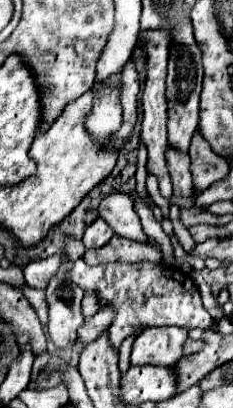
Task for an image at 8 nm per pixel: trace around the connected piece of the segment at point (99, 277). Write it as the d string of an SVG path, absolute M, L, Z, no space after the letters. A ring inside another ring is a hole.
M79 257L77 261L71 261L69 279L77 283L83 291L97 293L101 305L111 301L117 307L117 315L109 329L109 343L113 343L113 349L117 351L127 337L135 337L139 331L147 327L177 325L183 329L193 329L193 327L207 329L213 325L213 317L203 307L199 287L191 279L191 275L183 271L175 271L171 267L163 267L163 265L159 267L159 263L137 263L137 265L109 263L109 265L89 267Z

